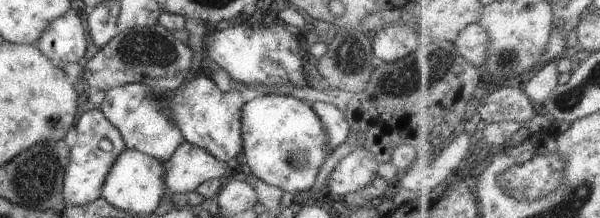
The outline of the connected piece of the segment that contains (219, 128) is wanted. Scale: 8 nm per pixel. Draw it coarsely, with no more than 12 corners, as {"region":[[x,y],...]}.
{"region":[[203,71],[174,91],[183,140],[241,158],[241,108],[256,90],[222,92]]}

